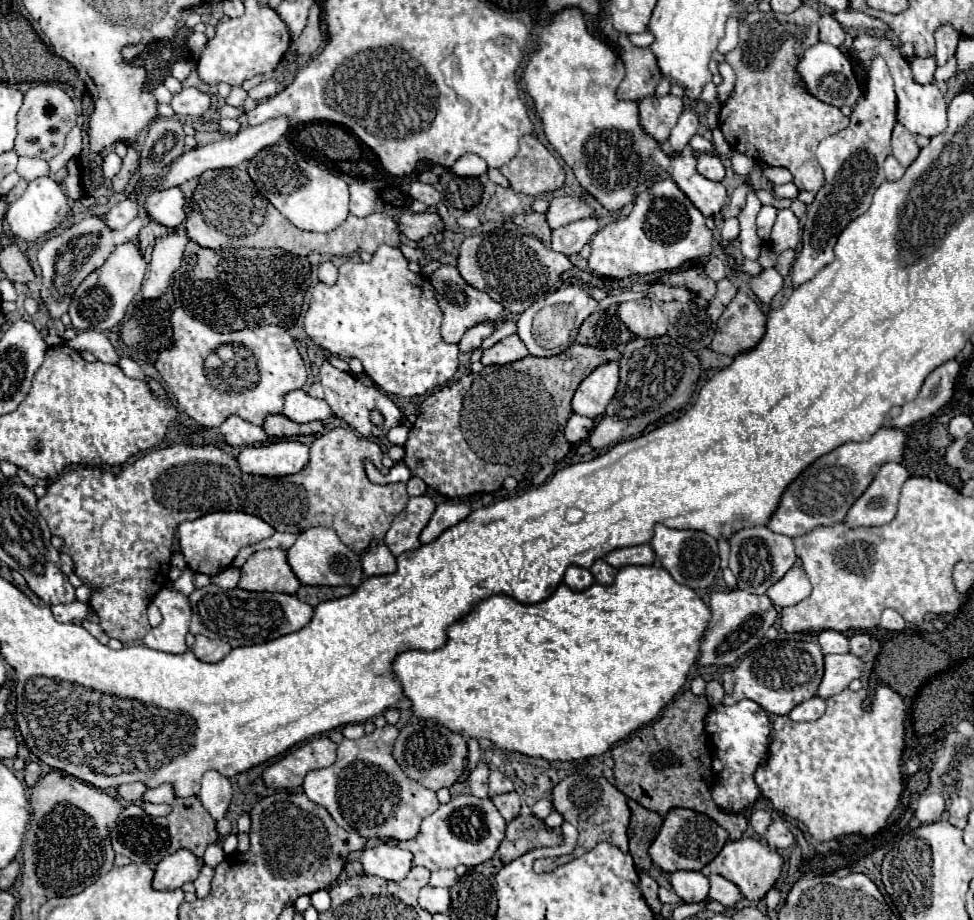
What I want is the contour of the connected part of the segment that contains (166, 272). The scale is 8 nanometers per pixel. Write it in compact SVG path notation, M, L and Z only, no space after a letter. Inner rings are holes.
M170 233L156 241L150 259L150 273L148 279L142 283L144 299L160 299L166 293L174 271L182 263L186 243L186 233Z

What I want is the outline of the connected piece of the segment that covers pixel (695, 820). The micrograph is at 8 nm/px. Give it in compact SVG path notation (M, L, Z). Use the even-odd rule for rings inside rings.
M670 809L648 853L654 865L658 865L668 873L674 873L680 869L700 871L706 863L710 863L720 853L726 839L728 839L728 831L720 827L716 821L712 821L708 815L696 813L692 809Z

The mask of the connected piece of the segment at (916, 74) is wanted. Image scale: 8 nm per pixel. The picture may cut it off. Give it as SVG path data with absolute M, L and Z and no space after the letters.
M914 57L910 61L910 67L912 67L912 77L914 77L916 83L920 83L920 85L932 83L934 71L936 71L934 57L930 57L930 59L918 59L918 57Z

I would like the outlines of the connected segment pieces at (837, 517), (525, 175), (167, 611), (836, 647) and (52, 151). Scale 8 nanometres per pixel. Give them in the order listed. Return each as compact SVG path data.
M880 429L872 439L862 443L844 443L832 453L814 461L796 481L790 483L778 509L774 511L768 529L788 537L798 537L812 531L818 525L834 525L844 521L852 503L864 493L864 489L874 479L880 465L888 461L900 461L904 449L904 431Z
M532 135L520 139L520 151L500 167L510 187L524 195L552 193L564 185L564 169L558 159Z
M162 589L154 597L162 613L162 623L148 631L144 645L164 653L186 653L186 633L190 625L190 601L176 589Z
M822 631L818 635L818 643L822 647L822 653L848 653L848 637L838 631Z
M32 83L24 93L24 103L18 111L18 137L14 151L24 157L40 157L50 161L62 151L68 131L76 125L76 117L78 113L74 101L66 95L60 83Z

